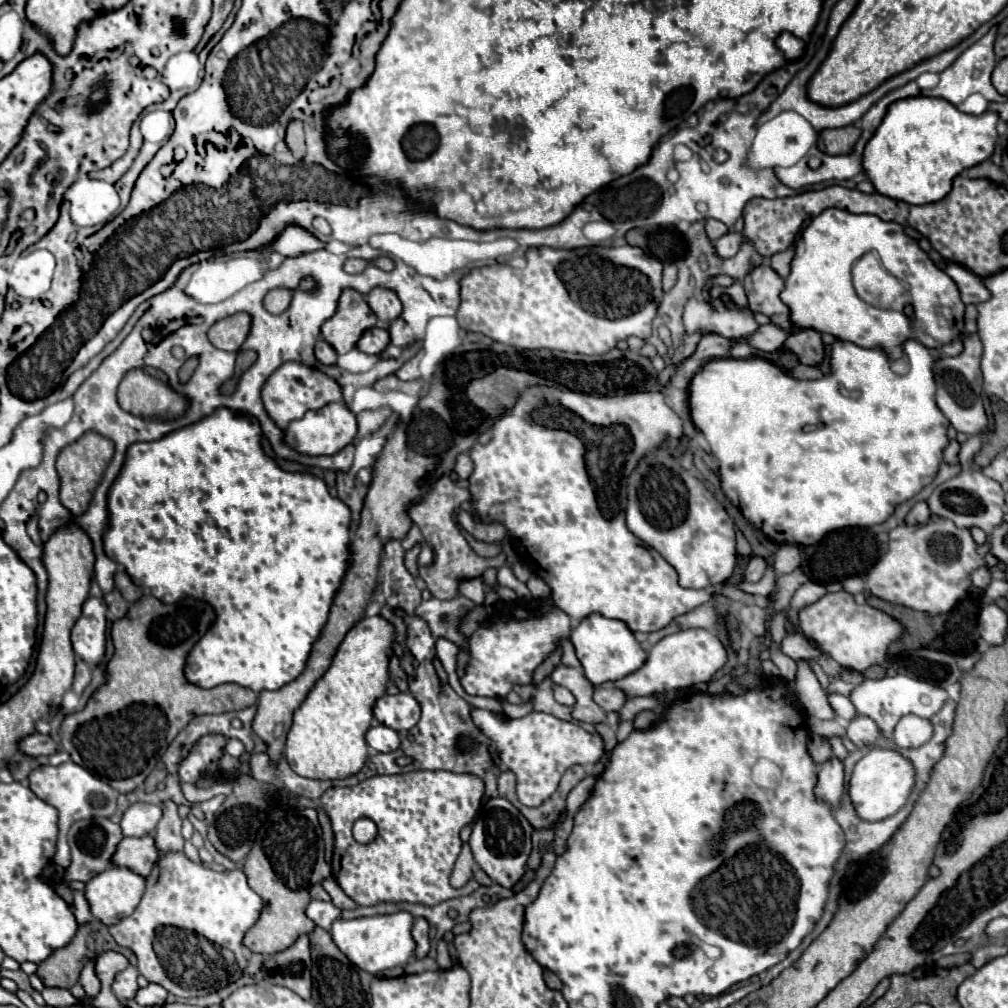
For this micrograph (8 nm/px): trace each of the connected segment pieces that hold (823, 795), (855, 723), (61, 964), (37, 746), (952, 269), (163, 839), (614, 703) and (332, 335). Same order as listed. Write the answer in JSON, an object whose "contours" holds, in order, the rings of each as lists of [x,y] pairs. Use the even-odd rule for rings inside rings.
{"contours":[[[[830,757],[820,765],[816,795],[822,801],[828,801],[832,807],[838,807],[844,791],[844,763],[838,757]]],[[[858,715],[850,721],[846,735],[856,747],[872,747],[876,743],[876,737],[878,737],[878,727],[870,717]]],[[[92,919],[90,923],[82,923],[82,925],[78,927],[74,939],[72,939],[66,947],[56,949],[46,961],[42,961],[42,963],[38,965],[38,971],[36,971],[36,973],[38,973],[38,977],[42,979],[42,983],[44,983],[46,987],[64,987],[64,989],[70,989],[72,985],[78,983],[78,977],[80,977],[82,967],[84,967],[88,961],[92,961],[96,955],[100,955],[100,953],[104,953],[104,951],[110,951],[110,949],[122,951],[122,953],[126,953],[126,955],[132,959],[132,955],[130,955],[128,951],[116,947],[112,935],[108,933],[108,927],[106,927],[102,921]]],[[[32,733],[28,737],[24,737],[20,743],[20,751],[24,755],[30,757],[38,757],[38,755],[52,755],[56,751],[56,743],[50,735],[40,735],[40,733]]],[[[950,262],[944,271],[958,285],[960,297],[966,305],[968,303],[982,303],[990,297],[990,291],[984,287],[982,279],[978,275],[972,275],[972,271],[968,271],[966,267],[960,267],[958,263]]],[[[168,801],[168,803],[162,803],[162,819],[156,827],[156,847],[160,851],[160,855],[164,851],[180,851],[184,847],[184,839],[182,839],[182,817],[178,815],[178,805]]],[[[600,685],[594,691],[594,701],[608,713],[608,711],[618,711],[626,699],[624,695],[620,695],[620,691],[616,691],[616,687]]],[[[344,289],[334,317],[322,325],[322,337],[328,339],[338,353],[346,353],[354,349],[360,335],[374,327],[376,321],[378,319],[368,307],[364,295],[354,289]]]]}

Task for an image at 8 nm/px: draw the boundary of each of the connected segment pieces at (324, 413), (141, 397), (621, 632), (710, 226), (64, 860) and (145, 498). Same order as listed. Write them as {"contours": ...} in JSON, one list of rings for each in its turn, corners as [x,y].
{"contours":[[[[328,403],[318,411],[306,411],[306,415],[298,421],[292,421],[286,429],[286,441],[306,455],[334,455],[344,449],[358,433],[356,413],[344,403]]],[[[140,369],[126,373],[118,387],[118,403],[124,411],[140,417],[170,415],[178,417],[186,409],[186,399]]],[[[590,615],[590,617],[582,619],[578,627],[574,627],[570,641],[576,649],[580,663],[584,665],[586,677],[594,685],[622,679],[624,675],[630,675],[632,671],[640,669],[646,661],[646,651],[638,643],[636,635],[630,631],[630,627],[624,621],[618,621],[618,619],[606,619],[602,615]]],[[[706,219],[706,233],[712,241],[720,239],[722,235],[728,233],[728,227],[722,223],[722,221],[716,221],[716,219]]],[[[72,761],[62,763],[58,767],[52,767],[52,765],[36,767],[30,773],[30,789],[36,793],[36,797],[50,803],[60,813],[60,817],[58,817],[60,819],[58,821],[60,833],[58,833],[58,843],[56,843],[56,865],[60,865],[64,869],[70,865],[70,849],[62,849],[62,847],[68,847],[66,845],[66,833],[68,833],[70,825],[74,821],[86,819],[86,817],[110,817],[116,811],[118,791],[114,791],[108,783],[100,781],[98,777],[88,773],[84,767],[80,767]]],[[[228,407],[216,409],[212,415],[200,419],[198,423],[192,423],[188,427],[182,427],[178,431],[172,431],[164,435],[158,441],[150,443],[134,443],[130,445],[126,453],[124,471],[120,471],[116,483],[110,489],[108,495],[108,511],[110,511],[110,525],[108,535],[104,535],[104,551],[110,559],[122,563],[130,575],[130,579],[150,589],[150,593],[160,599],[162,603],[178,603],[186,597],[194,597],[200,601],[206,601],[212,605],[216,617],[204,637],[192,647],[188,655],[188,663],[184,665],[184,675],[192,685],[198,685],[202,689],[212,689],[224,683],[236,683],[242,687],[250,687],[252,691],[264,691],[264,689],[280,689],[286,683],[294,681],[308,659],[308,653],[312,649],[312,643],[318,639],[334,593],[340,587],[340,581],[344,577],[344,571],[348,569],[348,539],[350,539],[350,509],[338,499],[328,493],[328,485],[324,479],[312,475],[312,473],[290,473],[278,467],[278,463],[268,457],[262,449],[262,427],[258,419],[254,419],[248,413],[240,413]]]]}

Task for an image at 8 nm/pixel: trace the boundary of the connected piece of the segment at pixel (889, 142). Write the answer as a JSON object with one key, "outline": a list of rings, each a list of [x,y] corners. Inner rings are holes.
{"outline":[[[924,95],[900,99],[892,103],[882,125],[864,147],[864,173],[880,195],[910,205],[942,201],[950,193],[954,177],[992,155],[998,119],[994,111],[978,117],[960,113],[946,99]]]}

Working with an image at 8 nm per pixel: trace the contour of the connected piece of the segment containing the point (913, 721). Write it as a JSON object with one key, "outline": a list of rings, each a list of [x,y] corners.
{"outline":[[[904,715],[894,727],[894,743],[900,749],[912,749],[924,745],[932,737],[932,723],[916,715]]]}

